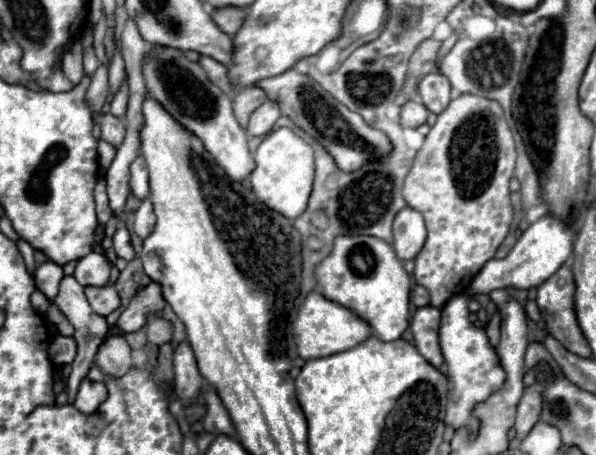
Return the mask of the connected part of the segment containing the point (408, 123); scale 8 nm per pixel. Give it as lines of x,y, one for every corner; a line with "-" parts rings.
408,101
402,107
402,113
400,113
402,127
420,127
426,123
426,119
428,119
428,109
424,109
420,101

